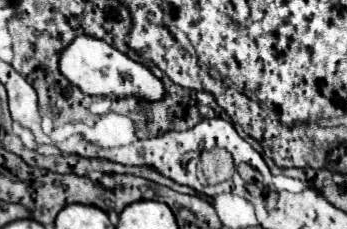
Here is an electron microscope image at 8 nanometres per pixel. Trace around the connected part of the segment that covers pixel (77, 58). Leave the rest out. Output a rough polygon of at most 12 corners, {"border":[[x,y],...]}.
{"border":[[93,35],[59,51],[87,95],[163,99],[163,83]]}

